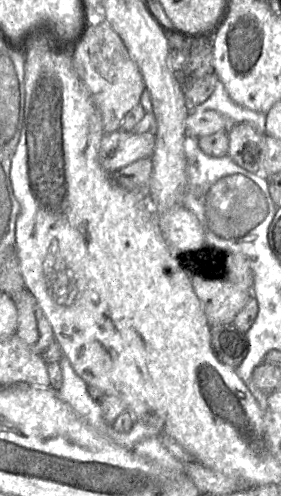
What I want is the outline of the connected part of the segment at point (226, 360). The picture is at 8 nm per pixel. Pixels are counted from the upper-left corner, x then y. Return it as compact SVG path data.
M233 324L211 325L211 346L217 359L234 371L242 363L249 350L246 332Z

